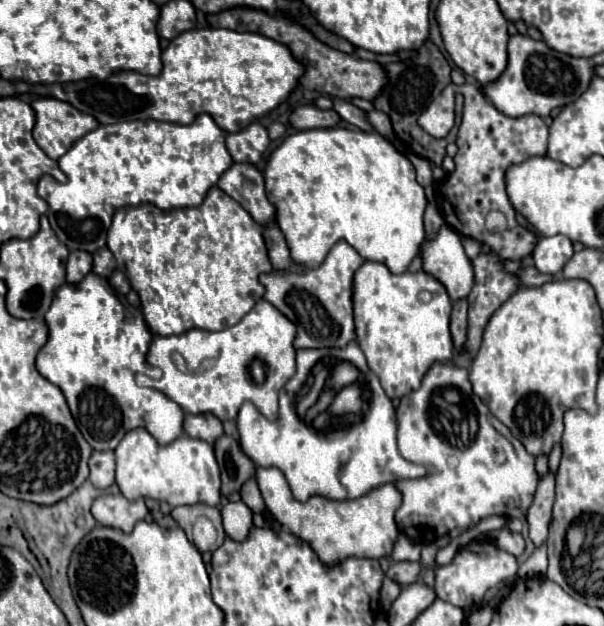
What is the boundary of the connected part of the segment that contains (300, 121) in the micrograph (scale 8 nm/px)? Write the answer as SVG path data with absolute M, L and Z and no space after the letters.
M315 105L299 107L291 115L291 125L295 129L329 129L329 127L335 127L339 121L341 117L333 109L323 111Z

